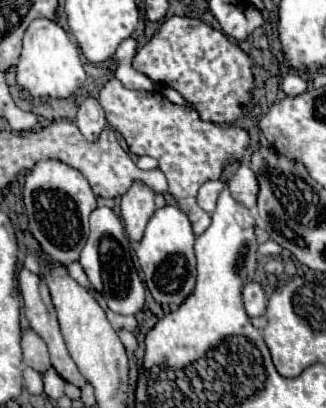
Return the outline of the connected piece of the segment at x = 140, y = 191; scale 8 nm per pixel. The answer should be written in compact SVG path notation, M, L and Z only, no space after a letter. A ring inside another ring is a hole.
M141 181L133 183L121 199L121 219L131 241L141 241L147 221L155 213L155 193Z

